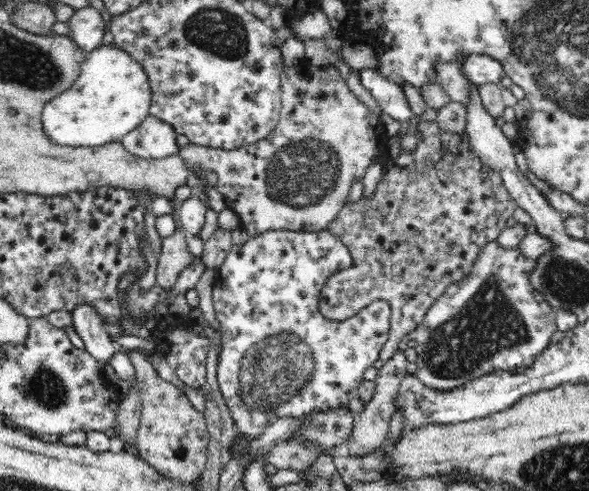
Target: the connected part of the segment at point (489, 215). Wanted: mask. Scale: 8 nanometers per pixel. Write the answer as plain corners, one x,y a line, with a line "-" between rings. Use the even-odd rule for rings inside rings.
420,121
416,124
418,128
418,135
416,136
416,147
412,151
405,151
402,149
397,158
391,160
393,164
387,166
387,172
383,173
377,188
371,196
371,198
361,197
356,202
346,201
342,206
342,209
338,212
338,215
327,226
327,230
340,238
343,244
350,250
351,259
353,259
353,266
350,268
341,270
334,276
331,276
327,283
323,286
320,293
320,300
318,303
320,313
331,321
343,321
347,318
355,316
363,308
370,306
373,302
382,299
391,307
390,316
390,330
389,338
383,345
383,349
380,352
380,359
385,362
391,359
393,353
397,352
398,344
401,343
403,337
413,334
414,331
423,323
425,313
427,310
435,304
439,297
444,294
444,291
450,286
463,281
471,272
472,268
479,258
479,254
482,253
483,248
487,242
493,242
498,236
507,228
507,220
513,217
513,212
518,207
515,199
509,194
509,191
504,185
503,179
499,173
496,173
493,169
487,167
481,162
477,153
469,145
469,136
467,133
449,133
444,131
439,126
437,121

